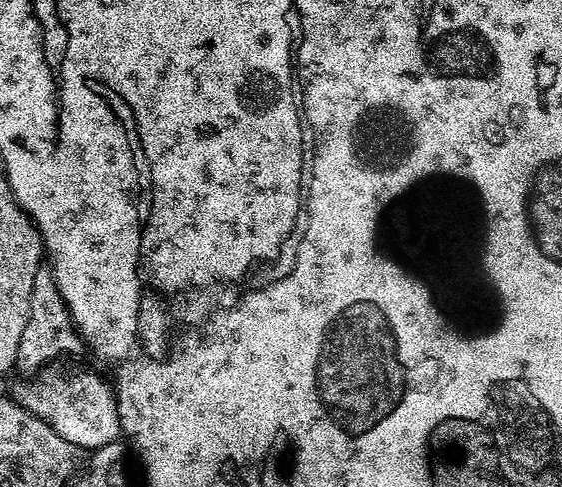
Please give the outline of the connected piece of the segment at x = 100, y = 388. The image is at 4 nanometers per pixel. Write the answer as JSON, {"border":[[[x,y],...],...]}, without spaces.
{"border":[[[102,373],[99,374],[79,374],[76,378],[47,378],[44,382],[33,382],[29,386],[20,388],[17,402],[28,413],[35,414],[40,421],[47,422],[48,425],[52,426],[66,442],[71,443],[72,447],[84,446],[87,452],[94,452],[99,447],[107,446],[110,442],[116,441],[121,434],[115,391],[112,383]]]}

